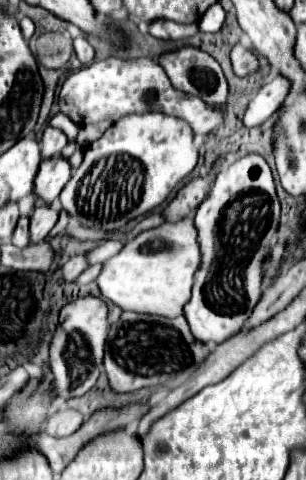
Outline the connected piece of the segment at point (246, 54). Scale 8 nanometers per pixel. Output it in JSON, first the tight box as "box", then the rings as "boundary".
{"box":[231,44,261,76],"boundary":[[[235,44],[231,50],[231,64],[237,76],[249,76],[261,68],[261,56],[257,56],[253,50]]]}

